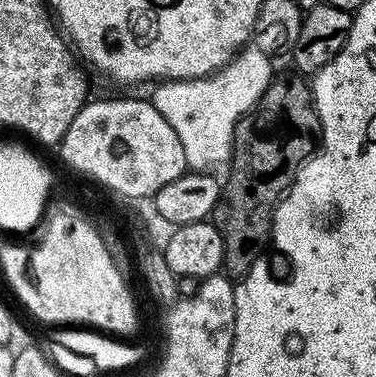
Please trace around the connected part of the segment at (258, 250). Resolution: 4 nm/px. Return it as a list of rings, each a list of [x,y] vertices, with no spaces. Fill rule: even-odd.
[[[291,75],[285,80],[273,79],[268,89],[255,97],[252,109],[238,121],[233,134],[231,159],[226,168],[228,181],[223,181],[220,201],[216,203],[216,209],[210,217],[218,234],[222,234],[223,271],[232,278],[243,278],[252,269],[254,262],[265,255],[264,247],[267,249],[272,239],[272,213],[284,193],[292,187],[292,181],[296,179],[304,161],[314,152],[312,131],[318,128],[316,101],[312,98],[309,81],[299,75]]]

